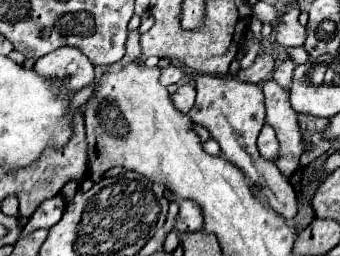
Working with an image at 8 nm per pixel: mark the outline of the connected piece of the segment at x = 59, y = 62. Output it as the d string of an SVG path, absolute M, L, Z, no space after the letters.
M68 46L58 48L36 60L34 70L44 78L62 80L68 92L78 92L94 82L92 62L88 62L88 58L80 54L80 50Z

